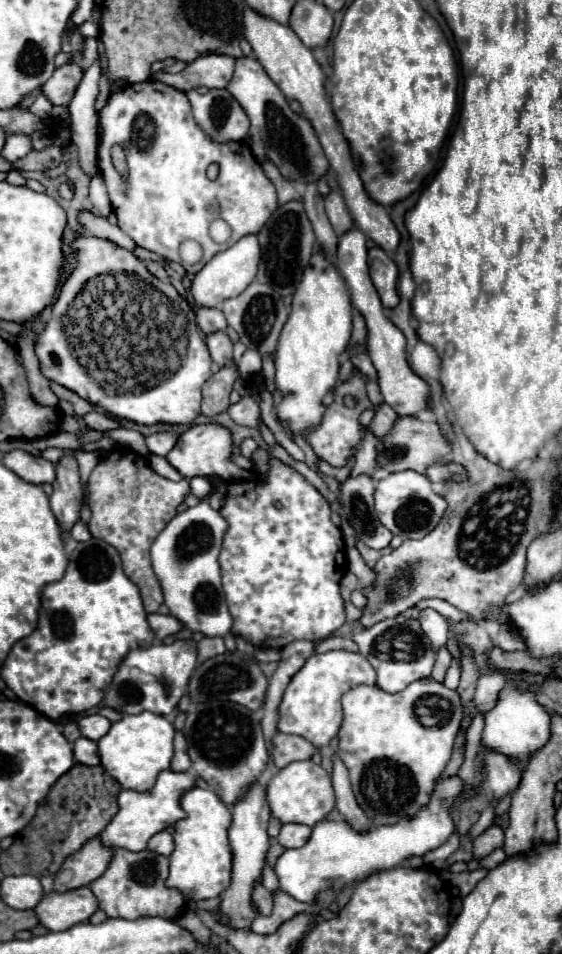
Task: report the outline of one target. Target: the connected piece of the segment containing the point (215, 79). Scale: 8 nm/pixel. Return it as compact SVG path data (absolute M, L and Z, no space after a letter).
M208 53L188 63L182 73L172 75L166 71L158 71L158 73L152 73L152 79L162 81L186 93L202 85L208 89L224 89L232 79L232 73L234 73L234 57Z

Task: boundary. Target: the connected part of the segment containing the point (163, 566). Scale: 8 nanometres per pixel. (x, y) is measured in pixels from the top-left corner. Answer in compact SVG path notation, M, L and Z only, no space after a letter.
M204 499L200 505L178 513L152 545L152 567L164 591L164 603L170 607L170 613L184 623L184 627L188 627L190 631L200 631L206 637L216 637L216 635L224 637L232 629L232 617L224 601L224 589L220 583L220 567L218 567L218 553L226 531L228 523L224 521L224 517L218 511L214 511Z

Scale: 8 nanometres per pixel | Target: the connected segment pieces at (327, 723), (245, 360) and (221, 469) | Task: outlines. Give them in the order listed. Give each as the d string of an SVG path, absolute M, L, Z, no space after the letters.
M328 651L320 655L312 655L306 665L290 679L282 703L280 703L280 721L278 731L300 735L308 739L314 747L328 745L332 737L336 737L342 725L342 707L340 697L354 685L374 685L376 671L368 663L368 659L360 653L352 651Z
M248 349L242 359L240 359L240 373L244 379L260 373L260 367L262 367L262 359L260 359L260 353L256 353L256 349Z
M206 423L206 425L192 425L188 431L184 431L174 449L166 455L166 459L172 463L172 467L176 467L182 477L192 479L192 477L208 477L208 479L220 479L226 483L232 481L246 481L252 479L254 475L242 467L238 467L232 459L232 433L228 427L224 425L216 425L216 423Z

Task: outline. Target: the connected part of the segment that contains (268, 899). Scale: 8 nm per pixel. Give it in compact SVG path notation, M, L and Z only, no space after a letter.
M258 881L254 885L254 891L252 891L252 901L256 903L260 915L270 915L272 911L272 895L264 889L264 885Z

